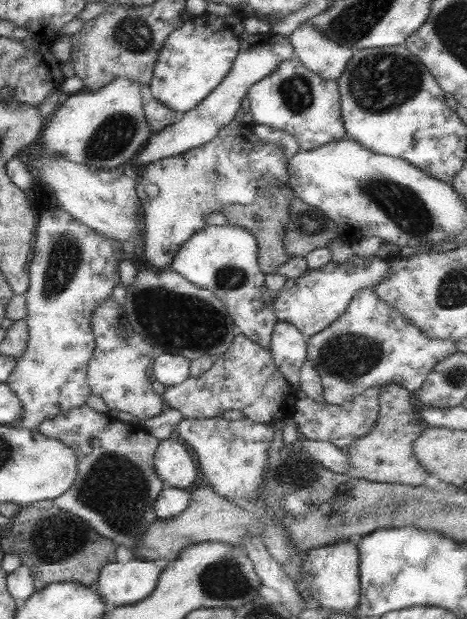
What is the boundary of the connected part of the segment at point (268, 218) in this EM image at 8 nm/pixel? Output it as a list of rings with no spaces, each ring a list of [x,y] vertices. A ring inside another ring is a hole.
[[[262,187],[256,193],[256,199],[248,205],[228,205],[220,213],[226,217],[226,223],[232,227],[244,227],[250,235],[254,235],[258,243],[258,267],[264,275],[274,275],[274,271],[284,265],[290,257],[284,251],[284,231],[288,225],[288,211],[292,203],[294,191],[286,187]]]

